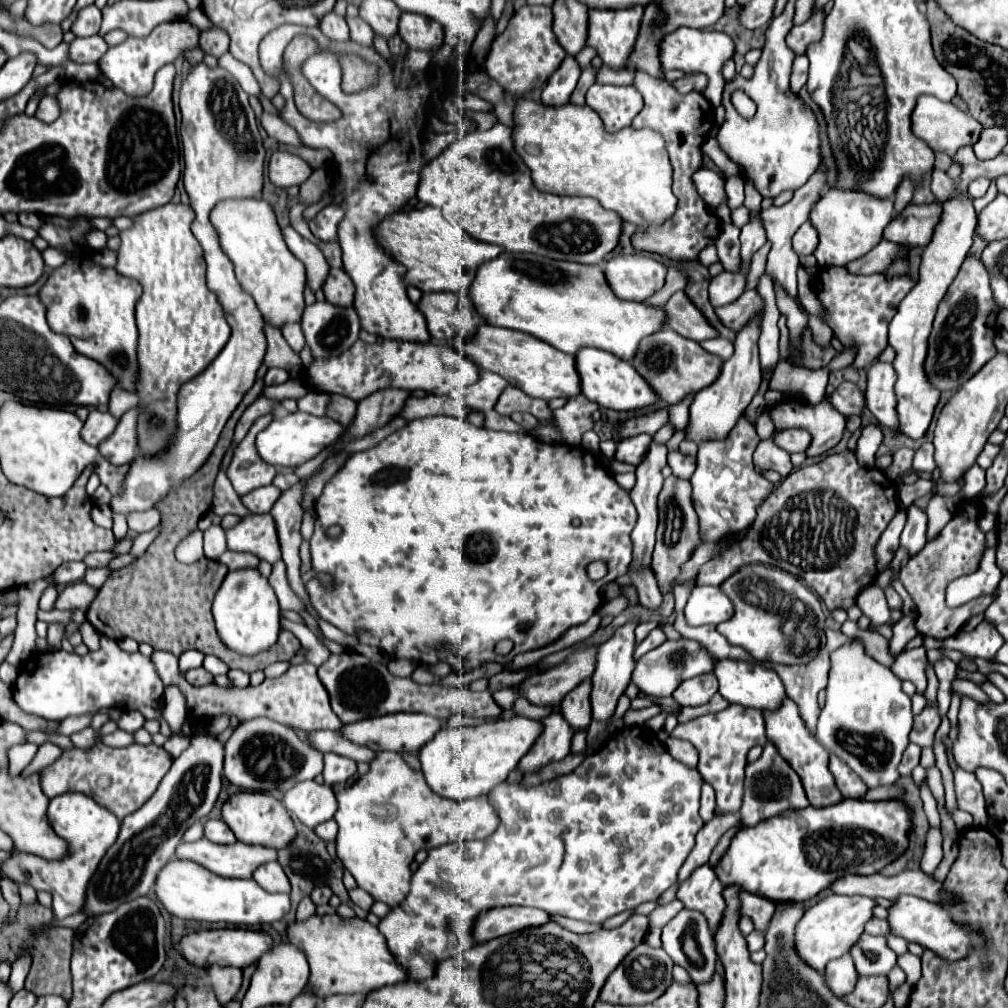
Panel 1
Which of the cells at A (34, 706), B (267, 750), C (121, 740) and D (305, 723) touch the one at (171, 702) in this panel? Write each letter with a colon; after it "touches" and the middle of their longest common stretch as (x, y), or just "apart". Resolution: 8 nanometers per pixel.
A: touches (162, 713)
B: apart
C: apart
D: touches (181, 695)

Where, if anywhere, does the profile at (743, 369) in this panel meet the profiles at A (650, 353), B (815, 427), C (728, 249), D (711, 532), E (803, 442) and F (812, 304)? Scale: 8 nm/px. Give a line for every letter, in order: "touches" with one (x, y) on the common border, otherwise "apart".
A: touches (713, 380)
B: apart
C: apart
D: touches (726, 435)
E: apart
F: apart

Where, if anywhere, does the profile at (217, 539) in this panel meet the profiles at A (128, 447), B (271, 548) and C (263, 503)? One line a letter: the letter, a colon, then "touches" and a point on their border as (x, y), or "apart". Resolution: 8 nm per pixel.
A: apart
B: touches (226, 539)
C: apart

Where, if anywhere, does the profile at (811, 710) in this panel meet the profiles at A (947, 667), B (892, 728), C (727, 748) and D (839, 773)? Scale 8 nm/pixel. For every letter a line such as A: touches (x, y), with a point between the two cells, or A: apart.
A: apart
B: touches (830, 663)
C: apart
D: apart

